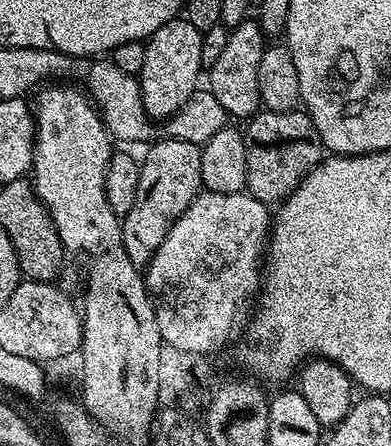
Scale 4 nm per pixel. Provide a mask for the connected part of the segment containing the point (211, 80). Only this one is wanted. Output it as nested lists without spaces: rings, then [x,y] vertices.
[[[248,20],[230,27],[225,48],[221,51],[211,69],[205,74],[205,86],[225,108],[225,112],[232,119],[243,118],[250,120],[259,113],[263,106],[261,88],[257,84],[257,71],[261,64],[261,56],[266,52],[269,42],[258,21]]]

